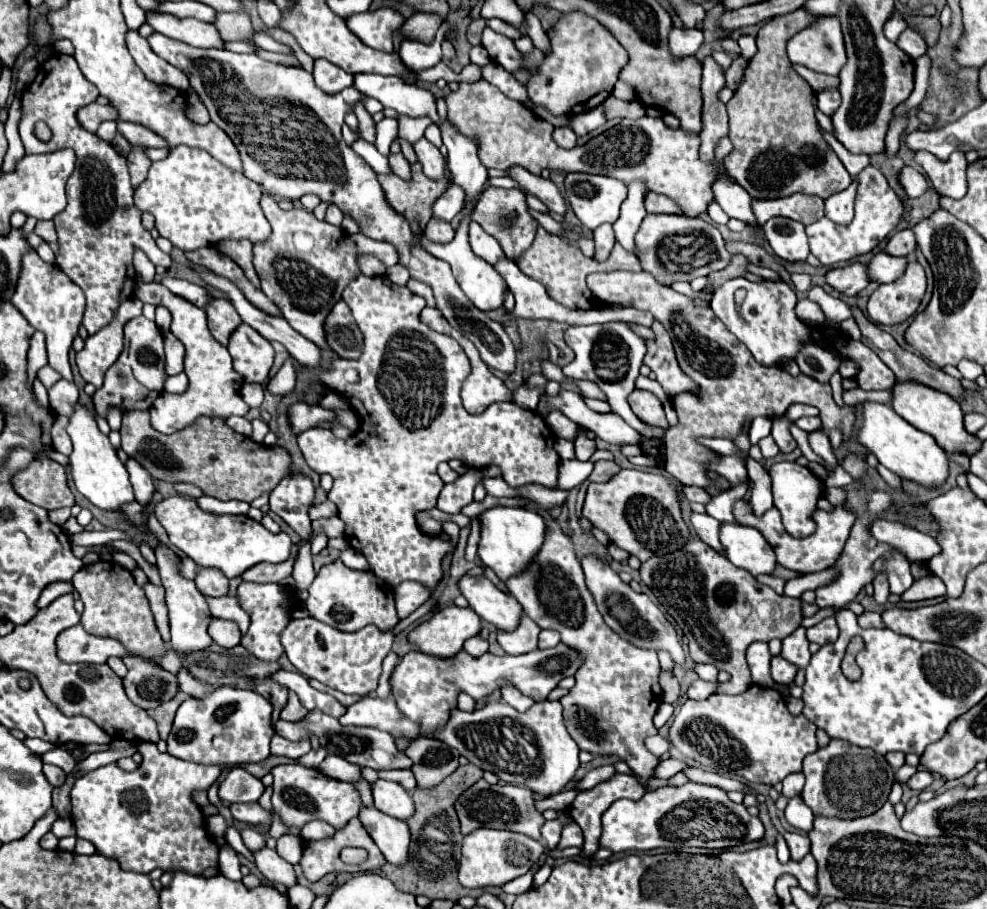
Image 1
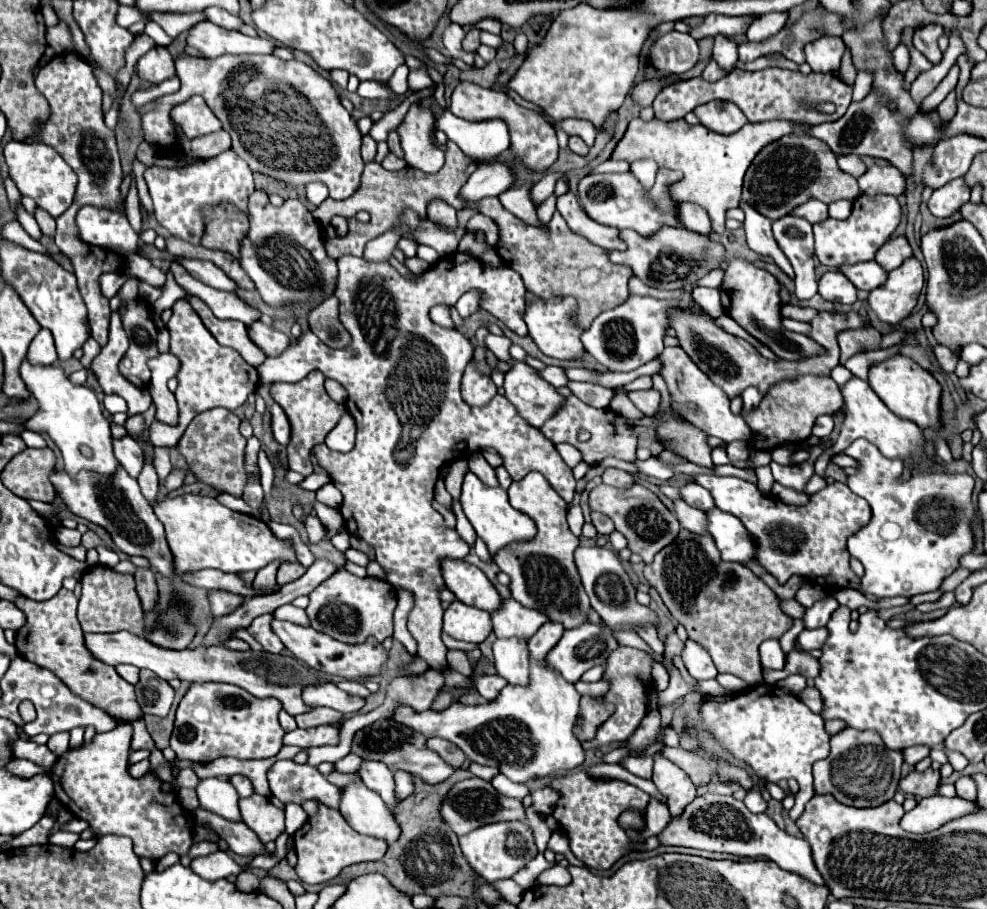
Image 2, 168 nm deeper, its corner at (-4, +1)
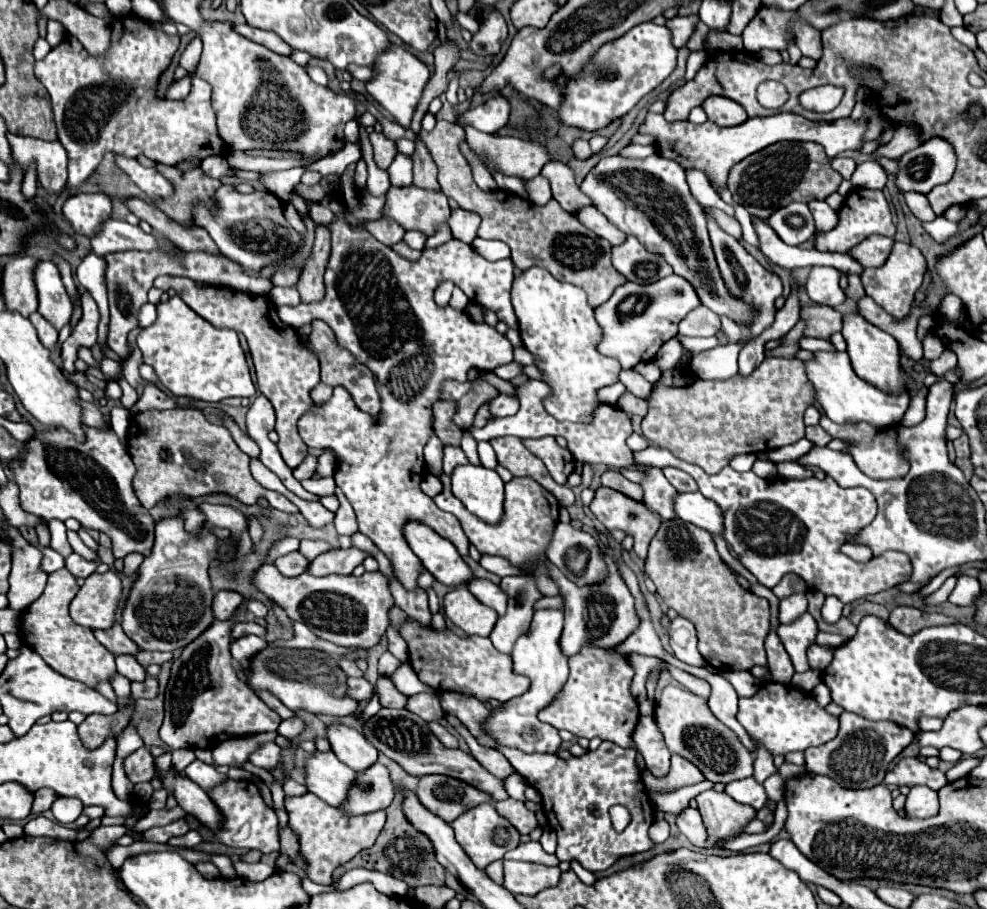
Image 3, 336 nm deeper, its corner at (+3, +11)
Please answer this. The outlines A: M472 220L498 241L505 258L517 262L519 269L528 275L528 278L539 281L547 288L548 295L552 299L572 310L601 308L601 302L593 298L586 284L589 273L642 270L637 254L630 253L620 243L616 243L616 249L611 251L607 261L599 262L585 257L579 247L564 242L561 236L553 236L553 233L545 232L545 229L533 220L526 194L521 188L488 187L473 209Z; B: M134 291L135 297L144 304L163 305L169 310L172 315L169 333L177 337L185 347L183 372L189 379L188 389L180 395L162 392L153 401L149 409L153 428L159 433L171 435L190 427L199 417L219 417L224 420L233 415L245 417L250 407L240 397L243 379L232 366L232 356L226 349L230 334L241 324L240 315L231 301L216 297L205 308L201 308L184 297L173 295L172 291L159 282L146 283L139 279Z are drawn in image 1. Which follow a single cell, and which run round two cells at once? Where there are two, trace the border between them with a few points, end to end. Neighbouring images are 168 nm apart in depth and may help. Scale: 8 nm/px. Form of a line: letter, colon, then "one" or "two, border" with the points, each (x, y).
A: two, border (538, 225), (533, 240), (517, 262)
B: two, border (205, 308), (209, 331), (225, 346)

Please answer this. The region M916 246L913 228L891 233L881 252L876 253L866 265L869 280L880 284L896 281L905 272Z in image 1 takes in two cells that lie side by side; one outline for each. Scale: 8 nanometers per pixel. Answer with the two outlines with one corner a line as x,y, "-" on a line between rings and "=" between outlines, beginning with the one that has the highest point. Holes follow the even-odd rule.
913,228
893,232
884,243
886,253
895,257
911,257
917,246
=
882,248
881,252
876,253
866,265
866,272
868,273
869,280
872,282
884,284
896,281
905,272
909,262
907,257
895,257
886,253

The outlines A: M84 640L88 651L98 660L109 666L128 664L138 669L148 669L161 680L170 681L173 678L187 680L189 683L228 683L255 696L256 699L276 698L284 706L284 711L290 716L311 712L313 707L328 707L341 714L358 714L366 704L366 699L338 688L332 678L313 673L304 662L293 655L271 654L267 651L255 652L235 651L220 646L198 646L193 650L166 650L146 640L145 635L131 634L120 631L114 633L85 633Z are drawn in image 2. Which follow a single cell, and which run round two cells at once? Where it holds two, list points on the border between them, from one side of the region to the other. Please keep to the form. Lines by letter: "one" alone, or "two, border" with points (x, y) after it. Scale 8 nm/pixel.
A: two, border (333, 681), (310, 684), (302, 692), (302, 699), (307, 704), (313, 706)

